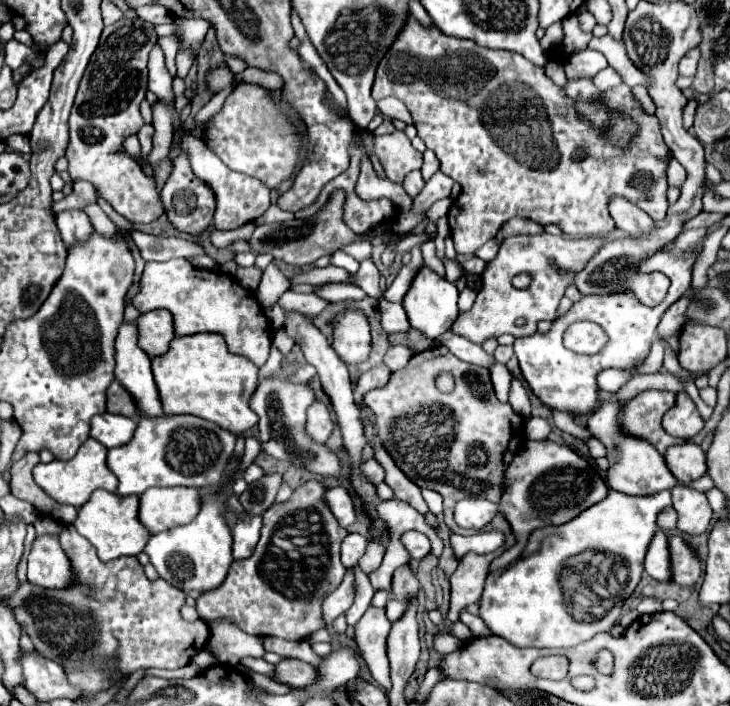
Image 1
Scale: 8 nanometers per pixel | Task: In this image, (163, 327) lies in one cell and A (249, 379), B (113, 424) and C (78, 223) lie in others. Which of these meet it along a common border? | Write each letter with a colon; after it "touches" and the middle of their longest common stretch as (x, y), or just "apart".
A: touches (168, 349)
B: apart
C: apart

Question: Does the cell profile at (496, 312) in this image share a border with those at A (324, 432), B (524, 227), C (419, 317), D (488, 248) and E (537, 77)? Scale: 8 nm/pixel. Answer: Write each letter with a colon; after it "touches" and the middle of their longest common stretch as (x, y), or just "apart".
A: apart
B: touches (522, 233)
C: touches (454, 320)
D: touches (497, 251)
E: touches (584, 236)

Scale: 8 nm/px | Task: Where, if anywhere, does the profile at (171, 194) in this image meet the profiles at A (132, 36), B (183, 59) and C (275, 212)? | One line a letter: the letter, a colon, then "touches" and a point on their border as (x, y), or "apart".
A: touches (161, 202)
B: apart
C: apart

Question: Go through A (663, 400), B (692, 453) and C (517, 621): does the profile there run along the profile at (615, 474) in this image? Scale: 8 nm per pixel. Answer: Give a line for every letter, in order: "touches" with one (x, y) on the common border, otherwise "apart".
A: touches (634, 436)
B: touches (670, 469)
C: touches (639, 495)

